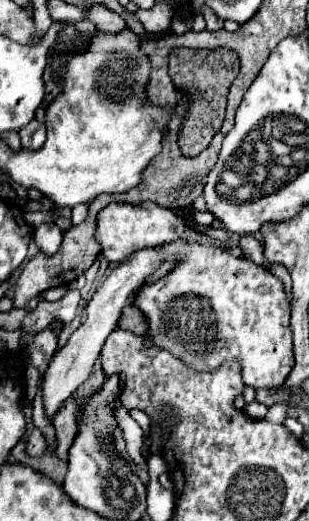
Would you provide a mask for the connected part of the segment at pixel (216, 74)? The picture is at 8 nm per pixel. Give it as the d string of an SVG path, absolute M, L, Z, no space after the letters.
M171 48L169 52L169 76L177 88L187 90L193 96L191 110L179 132L179 148L185 156L197 156L211 142L211 136L221 128L227 104L227 92L239 74L239 58L229 48L215 50L191 50L191 48Z

